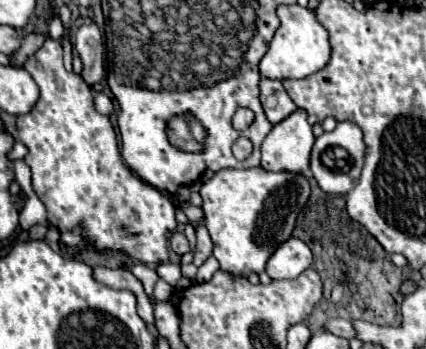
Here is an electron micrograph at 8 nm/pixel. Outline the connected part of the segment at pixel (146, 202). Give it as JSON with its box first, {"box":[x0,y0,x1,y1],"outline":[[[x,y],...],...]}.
{"box":[16,39,176,265],"outline":[[[46,39],[34,57],[24,65],[40,87],[40,99],[26,115],[18,115],[16,129],[18,139],[28,147],[24,161],[32,169],[32,185],[40,201],[48,209],[48,219],[60,231],[68,231],[78,223],[84,223],[86,239],[96,241],[98,249],[122,251],[146,265],[158,265],[168,261],[168,235],[176,229],[174,203],[162,195],[156,187],[138,179],[122,161],[116,131],[106,115],[94,109],[94,95],[80,75],[68,73],[62,63],[62,45],[54,39]]]}

